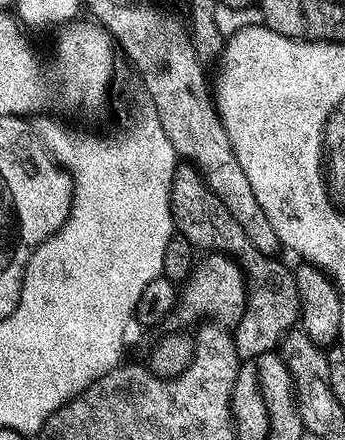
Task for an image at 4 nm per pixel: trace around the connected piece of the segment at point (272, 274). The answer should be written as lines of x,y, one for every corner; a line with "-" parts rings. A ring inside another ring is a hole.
179,162
174,171
170,186
170,211
174,214
177,234
185,237
195,249
207,247
207,252
225,253
237,259
246,273
248,302
244,317
232,331
239,356
246,361
258,361
261,355
269,351
277,352
282,339
295,330
302,313
293,270
289,266
286,268
280,258
260,253
252,245
244,235
244,230
236,223
236,218
224,207
193,162

